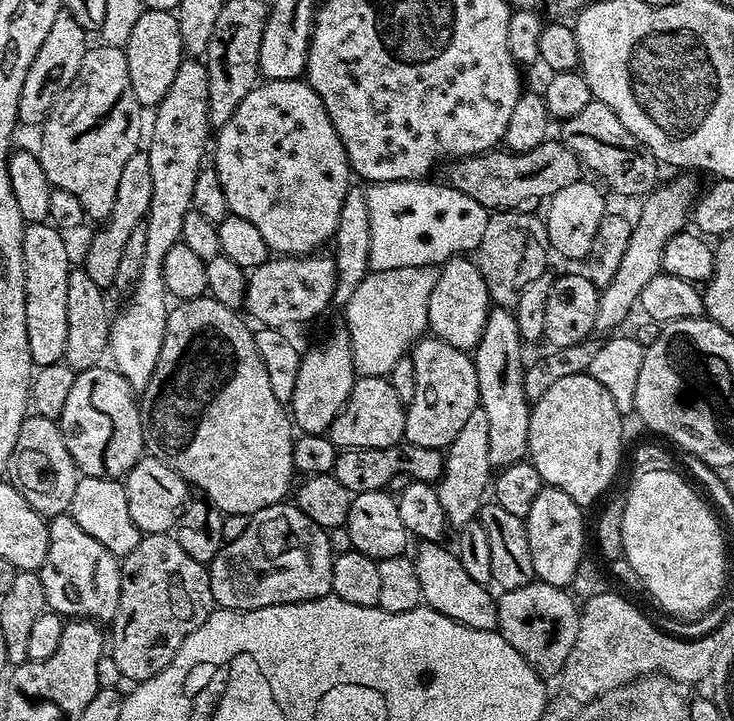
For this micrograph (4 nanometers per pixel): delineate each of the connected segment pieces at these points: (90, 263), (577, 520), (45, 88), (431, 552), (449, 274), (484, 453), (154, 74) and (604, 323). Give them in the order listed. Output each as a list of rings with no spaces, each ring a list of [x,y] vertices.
[[[137,150],[130,154],[126,166],[118,178],[118,198],[114,198],[114,210],[110,210],[108,219],[99,225],[100,228],[92,236],[88,249],[84,252],[82,266],[90,279],[98,282],[105,290],[111,289],[116,283],[118,262],[122,262],[126,242],[130,242],[130,234],[134,234],[134,226],[141,223],[148,215],[150,194],[154,191],[153,176],[150,175],[150,158],[147,151]]]
[[[545,486],[534,498],[534,506],[530,506],[530,514],[526,518],[528,537],[530,538],[530,558],[534,558],[536,580],[555,588],[567,589],[574,578],[574,570],[578,570],[578,562],[586,555],[584,548],[584,516],[581,505],[570,498],[570,494],[562,494],[562,490]]]
[[[62,10],[58,18],[54,18],[54,26],[50,26],[50,34],[46,34],[46,42],[42,42],[30,71],[26,73],[26,83],[22,86],[22,102],[18,102],[21,125],[40,126],[48,119],[49,112],[56,107],[60,93],[72,85],[73,78],[82,66],[82,58],[86,51],[84,39],[86,39],[84,28],[78,26],[78,22],[74,22],[68,11]]]
[[[424,542],[420,549],[414,552],[418,578],[422,581],[422,594],[424,604],[435,610],[438,614],[446,614],[454,622],[462,626],[470,626],[474,630],[495,632],[499,629],[497,597],[488,593],[489,589],[483,584],[474,582],[462,562],[456,557],[451,547],[443,548],[440,542]]]
[[[461,254],[439,269],[434,290],[430,290],[428,303],[428,326],[431,335],[442,342],[450,342],[450,346],[458,350],[471,353],[486,330],[489,311],[487,284],[475,259]]]
[[[477,406],[474,414],[466,418],[462,430],[458,430],[458,438],[454,438],[454,442],[448,445],[442,460],[442,475],[436,488],[446,518],[453,529],[465,528],[470,521],[479,517],[480,509],[486,503],[484,491],[487,488],[489,491],[493,472],[490,462],[490,426],[486,423],[486,410]]]
[[[149,8],[138,18],[134,31],[123,47],[126,62],[130,70],[130,86],[142,106],[155,106],[166,98],[174,78],[178,74],[180,61],[185,59],[182,34],[178,30],[178,22],[172,12]]]
[[[676,174],[669,184],[661,183],[643,197],[640,208],[640,217],[635,217],[632,233],[630,234],[630,246],[626,246],[626,254],[622,257],[622,263],[614,273],[614,278],[604,288],[599,289],[600,301],[598,302],[598,318],[596,319],[596,332],[612,334],[616,328],[640,303],[642,289],[650,278],[660,275],[662,269],[662,250],[674,234],[685,231],[690,220],[690,213],[695,205],[698,195],[696,180],[692,174]]]

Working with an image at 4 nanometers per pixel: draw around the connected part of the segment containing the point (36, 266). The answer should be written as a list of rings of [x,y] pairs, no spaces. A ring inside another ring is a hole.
[[[41,222],[38,224],[28,224],[24,230],[24,293],[26,294],[26,326],[28,327],[28,345],[30,346],[30,354],[32,355],[33,365],[50,366],[51,364],[59,364],[64,359],[64,351],[66,350],[66,278],[70,271],[70,263],[68,264],[68,248],[64,245],[61,229],[53,228],[51,223]]]

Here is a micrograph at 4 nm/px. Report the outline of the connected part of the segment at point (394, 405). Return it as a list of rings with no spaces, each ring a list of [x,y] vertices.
[[[360,376],[344,408],[333,420],[330,439],[337,449],[389,448],[404,440],[406,405],[394,394],[391,379],[383,376]]]

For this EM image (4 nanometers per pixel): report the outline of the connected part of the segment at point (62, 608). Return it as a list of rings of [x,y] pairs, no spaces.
[[[70,514],[48,520],[46,562],[40,567],[45,605],[65,618],[110,622],[118,610],[121,561],[98,538],[90,538]]]

